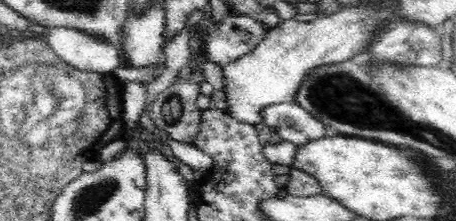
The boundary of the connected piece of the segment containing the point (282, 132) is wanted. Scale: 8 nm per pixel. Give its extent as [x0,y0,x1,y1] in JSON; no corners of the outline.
[262,102,325,146]

